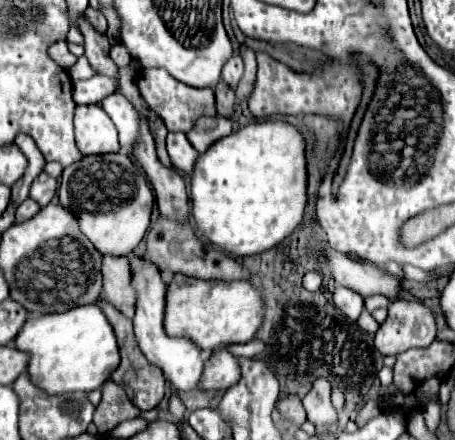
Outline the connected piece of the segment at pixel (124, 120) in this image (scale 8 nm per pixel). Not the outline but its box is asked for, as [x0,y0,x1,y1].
[100,92,138,156]

